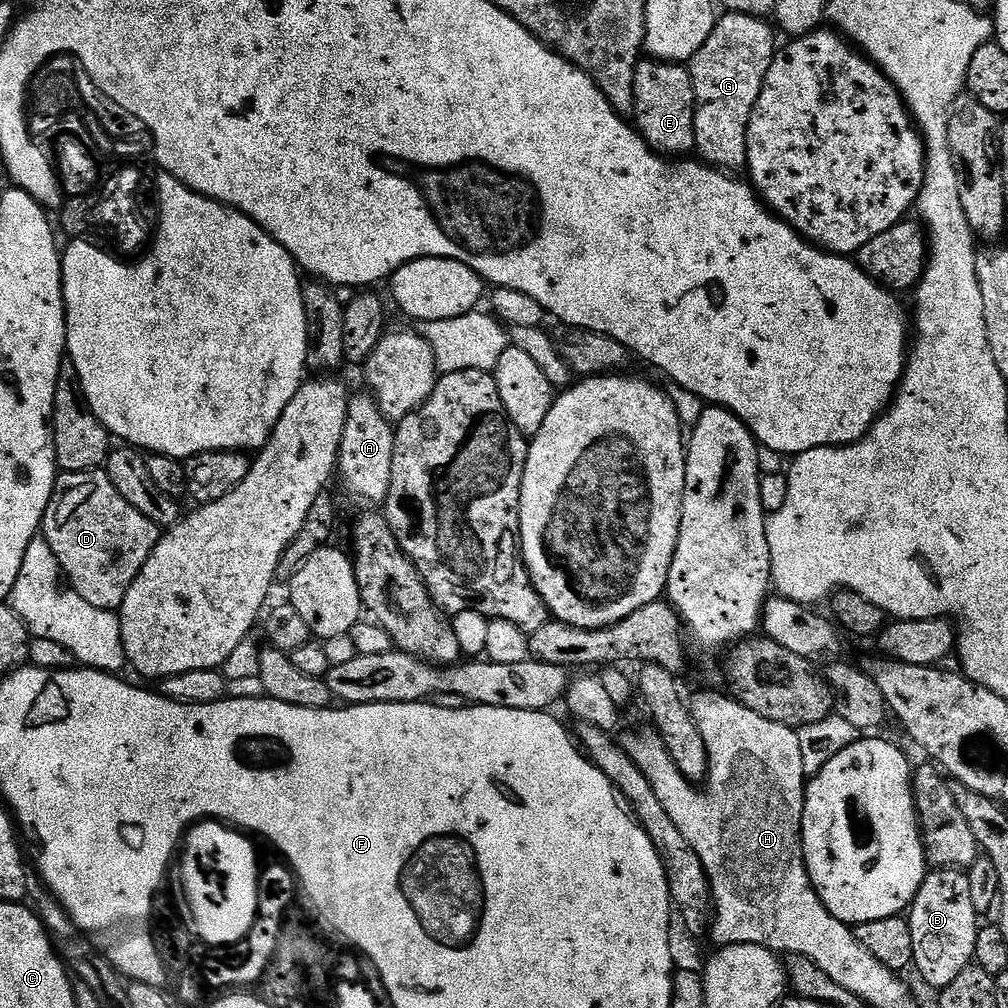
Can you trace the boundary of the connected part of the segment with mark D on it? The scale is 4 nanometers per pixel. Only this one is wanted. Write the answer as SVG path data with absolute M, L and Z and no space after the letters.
M104 470L60 472L56 477L52 499L50 519L46 524L46 539L50 550L54 550L58 558L63 575L70 581L70 587L82 598L86 598L90 606L119 610L134 578L138 578L142 566L146 566L150 554L158 546L162 535L160 525L150 522L150 518L146 518L142 510L134 510L134 506L130 506L130 502L126 502L126 498L118 494L114 482L110 482L107 471Z

